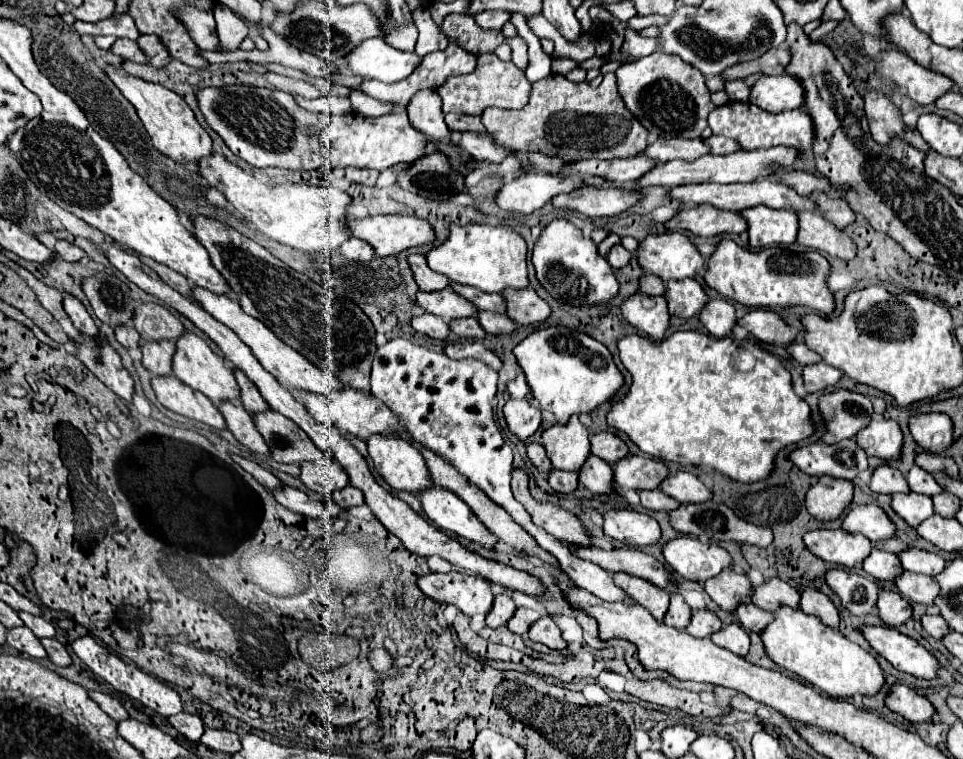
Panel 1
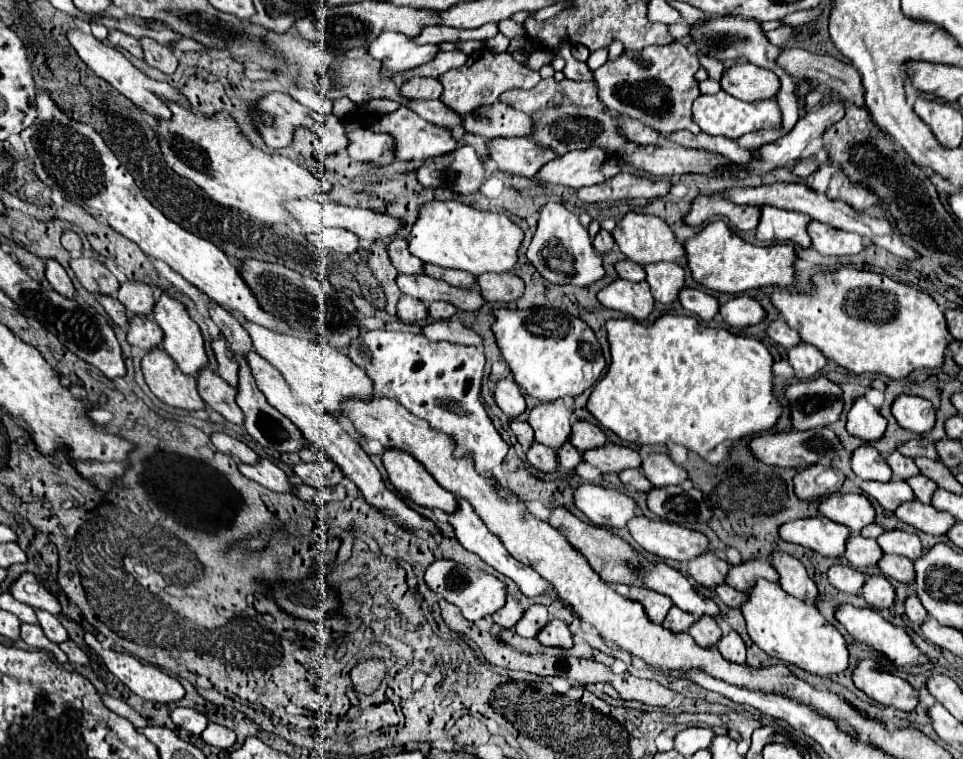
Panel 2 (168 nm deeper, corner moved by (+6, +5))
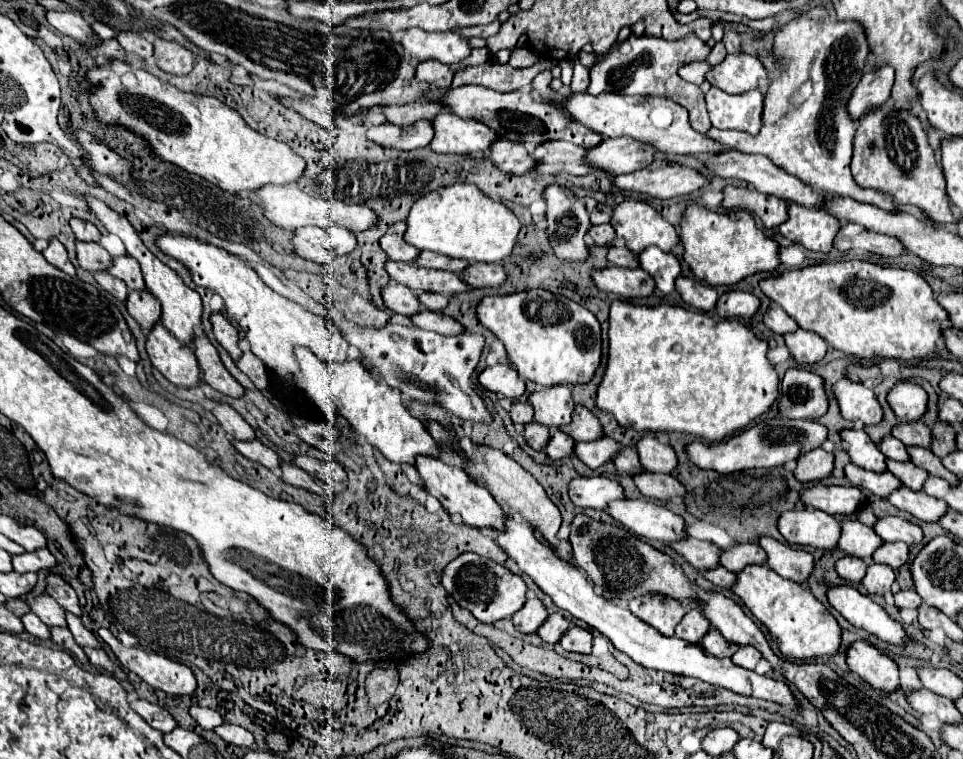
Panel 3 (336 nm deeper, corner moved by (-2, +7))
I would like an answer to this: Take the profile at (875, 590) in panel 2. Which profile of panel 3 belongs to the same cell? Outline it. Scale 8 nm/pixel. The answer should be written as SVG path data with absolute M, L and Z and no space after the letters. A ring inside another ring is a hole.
M870 564L862 584L868 590L868 594L886 594L890 592L894 580L896 574L892 568L886 568L886 564Z

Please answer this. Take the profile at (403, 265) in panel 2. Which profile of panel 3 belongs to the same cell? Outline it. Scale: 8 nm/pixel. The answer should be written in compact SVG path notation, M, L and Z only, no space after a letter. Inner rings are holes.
M396 222L380 238L380 246L388 254L390 260L412 262L418 256L418 250L404 240L404 232L406 232L406 222Z

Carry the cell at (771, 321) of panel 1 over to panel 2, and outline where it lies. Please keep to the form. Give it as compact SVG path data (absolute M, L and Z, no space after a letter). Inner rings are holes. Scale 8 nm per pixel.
M736 296L720 306L720 318L730 326L756 326L766 320L766 312L754 298Z

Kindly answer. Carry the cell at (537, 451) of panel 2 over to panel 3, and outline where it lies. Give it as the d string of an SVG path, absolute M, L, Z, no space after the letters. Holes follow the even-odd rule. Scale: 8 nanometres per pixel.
M530 422L524 426L524 440L534 448L534 450L542 450L546 446L546 442L550 440L550 432L546 426L538 424L538 422Z

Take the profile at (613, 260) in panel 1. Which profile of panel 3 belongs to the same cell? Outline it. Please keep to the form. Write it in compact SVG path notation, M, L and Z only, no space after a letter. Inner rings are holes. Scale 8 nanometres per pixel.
M600 224L600 226L592 226L590 230L588 230L588 236L590 236L590 240L594 242L594 244L598 244L598 246L606 246L606 244L610 244L612 240L614 240L614 228L610 226L610 224Z

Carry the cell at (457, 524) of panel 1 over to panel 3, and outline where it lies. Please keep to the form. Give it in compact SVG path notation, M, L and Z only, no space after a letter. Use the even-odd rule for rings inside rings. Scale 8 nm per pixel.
M508 518L504 532L498 532L498 530L492 530L492 532L496 536L496 542L508 552L508 556L512 556L516 560L520 570L526 572L528 576L532 576L532 580L554 600L554 604L558 608L570 612L574 618L578 618L578 620L586 622L590 628L596 628L598 632L602 632L620 652L630 656L634 662L638 662L646 668L698 678L702 682L732 690L742 696L764 698L764 700L770 700L770 702L776 702L782 706L790 706L790 708L794 706L792 692L788 690L788 686L784 682L760 676L754 670L740 668L730 658L710 656L700 644L690 644L680 638L662 636L656 628L652 628L646 622L642 622L640 618L636 618L628 608L620 608L620 606L614 606L612 602L604 600L594 590L594 584L588 580L586 572L582 568L572 566L570 562L562 560L560 556L552 554L552 550L548 546L540 544L536 540L532 528L526 526L524 520Z

